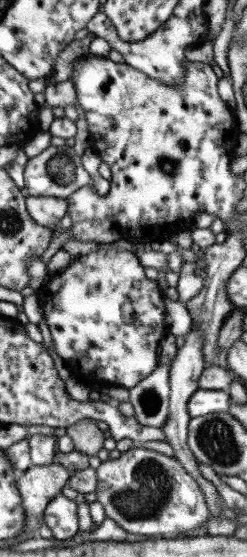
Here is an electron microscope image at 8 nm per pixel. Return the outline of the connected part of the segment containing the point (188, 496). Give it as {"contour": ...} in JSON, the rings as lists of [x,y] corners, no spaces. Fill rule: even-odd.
{"contour":[[[135,444],[126,452],[115,453],[108,459],[100,461],[95,469],[95,475],[96,501],[102,505],[105,517],[114,520],[122,530],[130,534],[142,534],[152,538],[174,538],[178,533],[198,527],[209,516],[202,490],[174,457],[167,457]]]}

